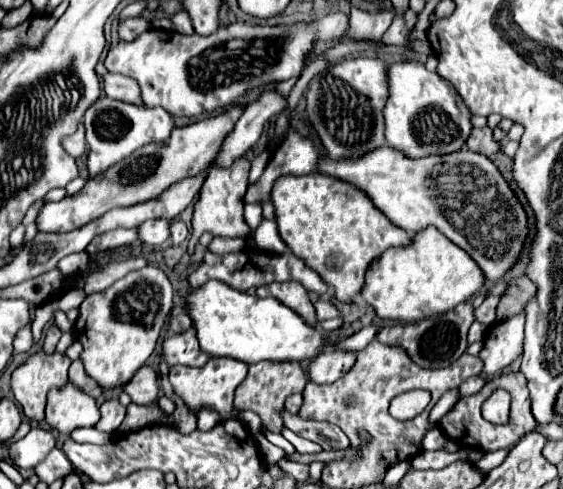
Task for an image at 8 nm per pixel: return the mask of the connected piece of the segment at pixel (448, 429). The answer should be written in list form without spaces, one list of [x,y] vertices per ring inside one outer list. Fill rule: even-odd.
[[[507,373],[507,375],[499,375],[493,377],[489,381],[489,385],[485,385],[481,391],[469,397],[463,397],[447,415],[443,415],[439,419],[441,429],[445,431],[445,435],[449,439],[453,439],[457,445],[461,447],[475,447],[479,451],[497,451],[503,447],[509,447],[513,443],[517,443],[523,435],[527,435],[533,427],[535,427],[535,419],[531,415],[531,399],[529,399],[529,391],[527,391],[527,381],[523,379],[523,373]],[[495,389],[505,389],[511,395],[511,411],[509,411],[509,423],[505,425],[493,425],[489,421],[485,421],[481,417],[481,405],[483,401],[491,395],[491,391]]]

